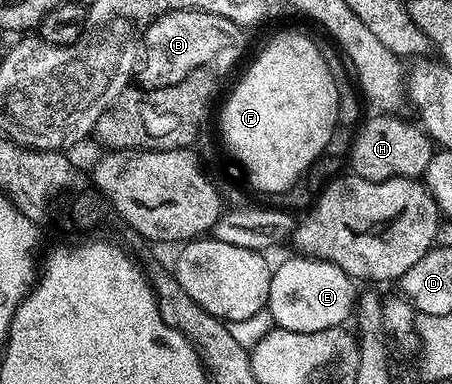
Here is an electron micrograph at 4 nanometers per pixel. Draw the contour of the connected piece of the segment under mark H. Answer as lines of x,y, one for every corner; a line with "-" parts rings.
374,115
361,122
358,134
350,145
350,165
353,176
369,181
387,181
397,177
421,178
436,152
435,142
426,136
426,130
414,125
402,115

